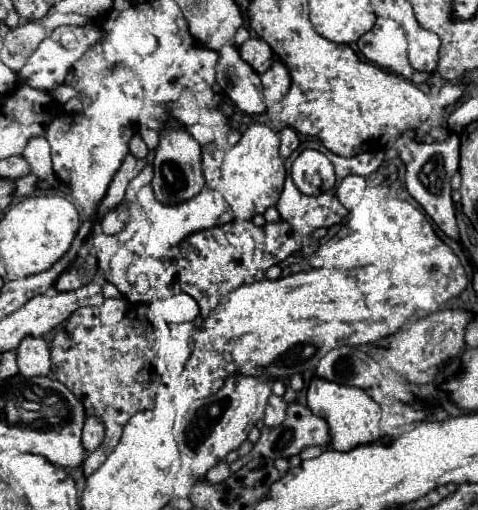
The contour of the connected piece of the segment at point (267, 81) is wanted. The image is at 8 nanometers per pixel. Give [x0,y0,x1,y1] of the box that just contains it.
[260,56,291,102]

